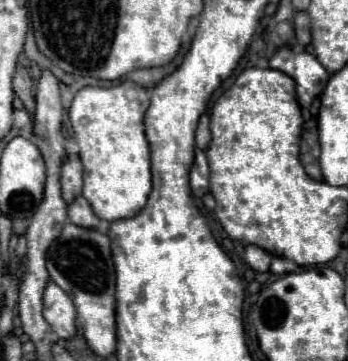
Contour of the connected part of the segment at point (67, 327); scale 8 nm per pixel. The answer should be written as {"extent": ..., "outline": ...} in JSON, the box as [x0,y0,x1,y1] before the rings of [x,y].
{"extent":[43,281,75,339],"outline":[[[53,281],[47,283],[43,293],[43,317],[57,337],[69,339],[75,335],[75,305]]]}

